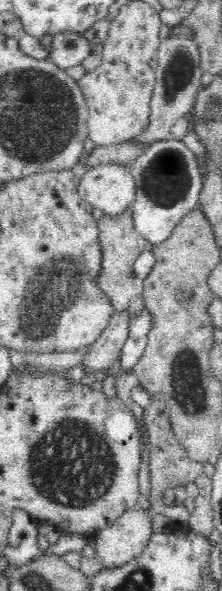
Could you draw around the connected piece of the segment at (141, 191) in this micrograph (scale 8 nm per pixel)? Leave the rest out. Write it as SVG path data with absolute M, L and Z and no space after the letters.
M164 140L134 156L126 165L134 176L137 195L132 210L138 233L152 244L164 241L176 227L177 221L197 208L201 174L196 155L182 140Z

